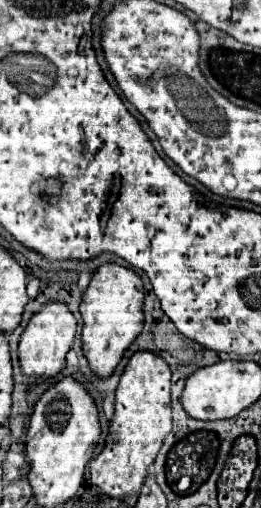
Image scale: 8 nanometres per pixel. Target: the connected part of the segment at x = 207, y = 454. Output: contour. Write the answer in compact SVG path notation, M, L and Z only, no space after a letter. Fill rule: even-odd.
M196 431L176 443L166 459L166 483L176 487L178 479L188 475L192 483L204 483L212 477L216 461L220 461L222 441L214 431Z

